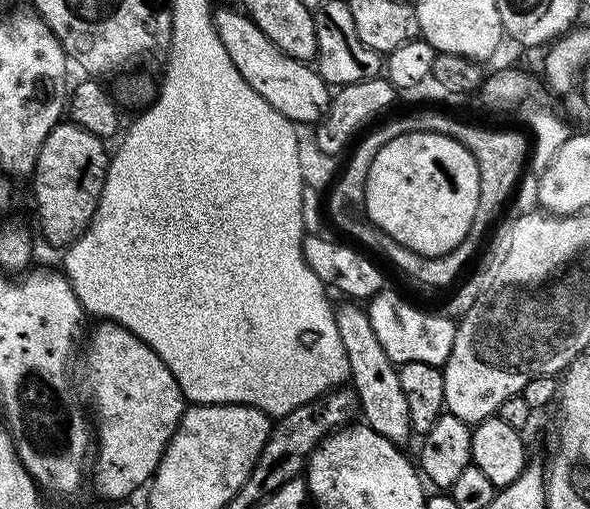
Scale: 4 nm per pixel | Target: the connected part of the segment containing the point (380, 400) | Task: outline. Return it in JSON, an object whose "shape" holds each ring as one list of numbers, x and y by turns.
{"shape":[[345,301,342,307,338,306,334,310,333,316,345,346,349,379,352,390,357,393,364,426,375,429,375,433,387,437,387,441,405,445,413,431,411,417,407,417,407,397,403,397,403,385,399,385,398,368,387,357,387,353,383,353,383,345,379,345,379,337,375,337,375,329,371,329,368,310,356,302]]}

